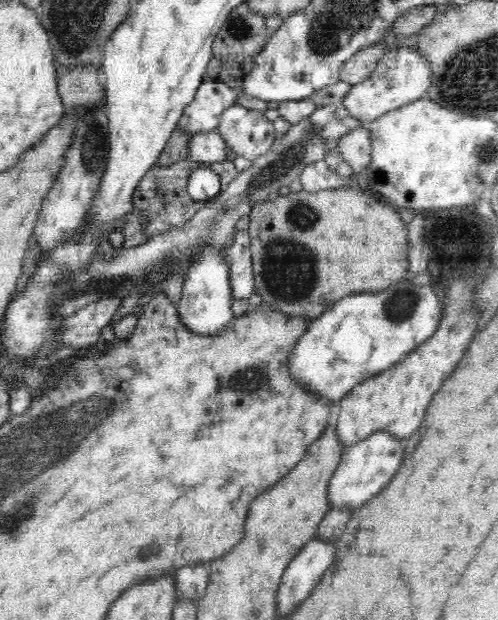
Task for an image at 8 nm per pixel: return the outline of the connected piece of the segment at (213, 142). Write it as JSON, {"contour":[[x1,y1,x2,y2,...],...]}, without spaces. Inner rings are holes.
{"contour":[[217,128,193,135,189,142,187,158,202,165,226,160,225,140]]}

